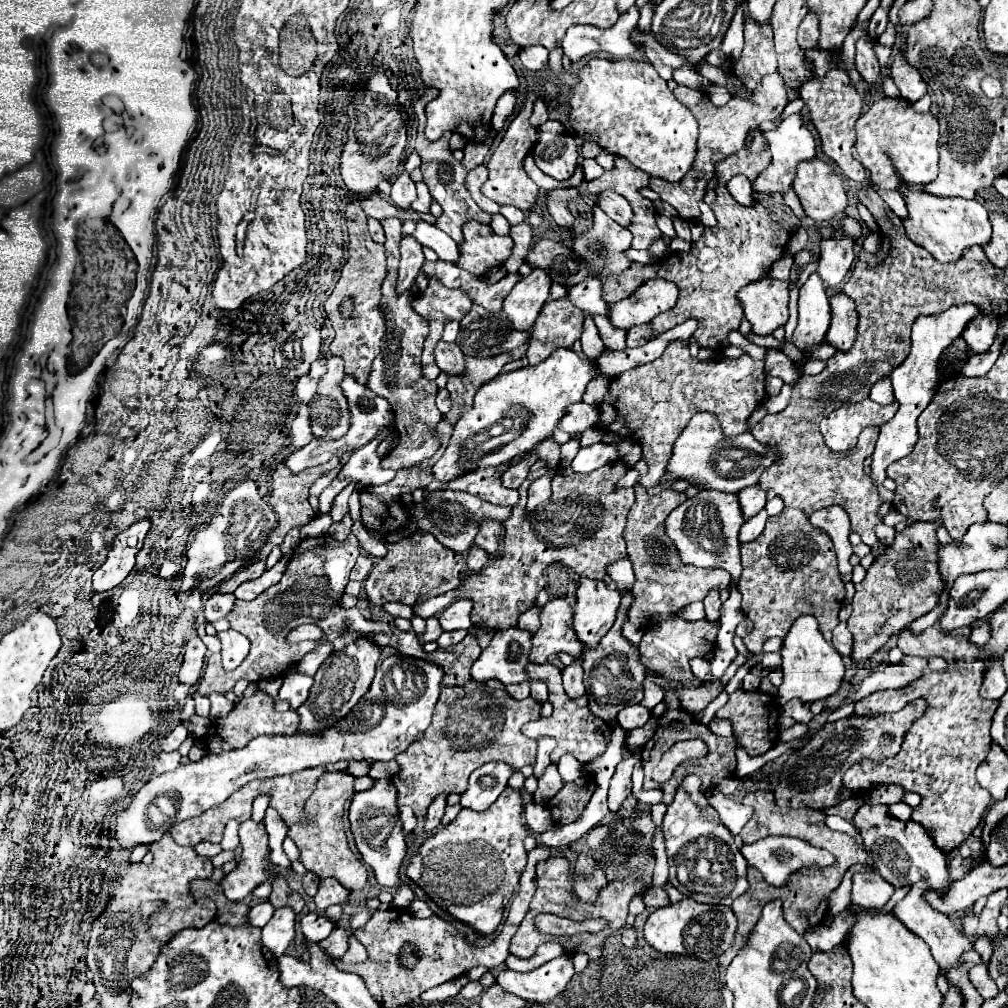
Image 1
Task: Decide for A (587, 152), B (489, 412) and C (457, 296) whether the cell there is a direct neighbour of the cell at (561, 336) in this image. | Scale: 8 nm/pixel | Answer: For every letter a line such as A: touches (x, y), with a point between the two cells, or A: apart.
A: apart
B: touches (550, 355)
C: apart

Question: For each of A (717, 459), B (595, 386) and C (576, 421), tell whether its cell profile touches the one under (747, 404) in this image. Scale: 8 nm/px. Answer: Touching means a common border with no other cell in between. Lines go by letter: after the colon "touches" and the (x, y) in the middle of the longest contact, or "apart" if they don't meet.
A: touches (686, 425)
B: touches (607, 392)
C: touches (598, 416)

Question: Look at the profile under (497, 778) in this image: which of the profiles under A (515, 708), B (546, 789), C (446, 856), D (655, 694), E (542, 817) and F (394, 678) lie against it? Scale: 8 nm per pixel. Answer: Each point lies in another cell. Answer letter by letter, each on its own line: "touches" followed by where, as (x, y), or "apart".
A: touches (483, 764)
B: apart
C: touches (485, 808)
D: apart
E: apart
F: apart

